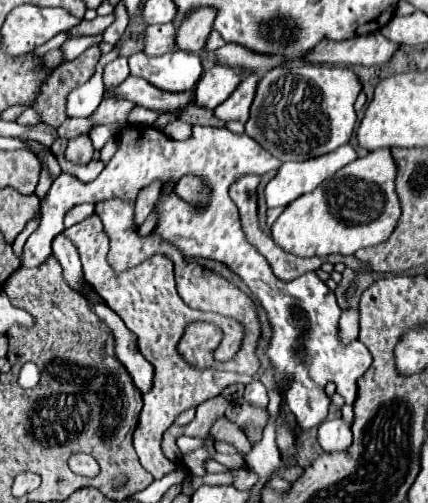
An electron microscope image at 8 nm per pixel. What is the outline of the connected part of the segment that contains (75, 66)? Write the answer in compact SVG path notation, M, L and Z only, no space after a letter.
M94 45L86 49L78 59L62 63L54 71L50 71L44 85L40 87L40 97L36 99L36 105L32 105L32 109L36 109L44 123L57 129L66 120L68 93L92 77L101 54L98 45Z

